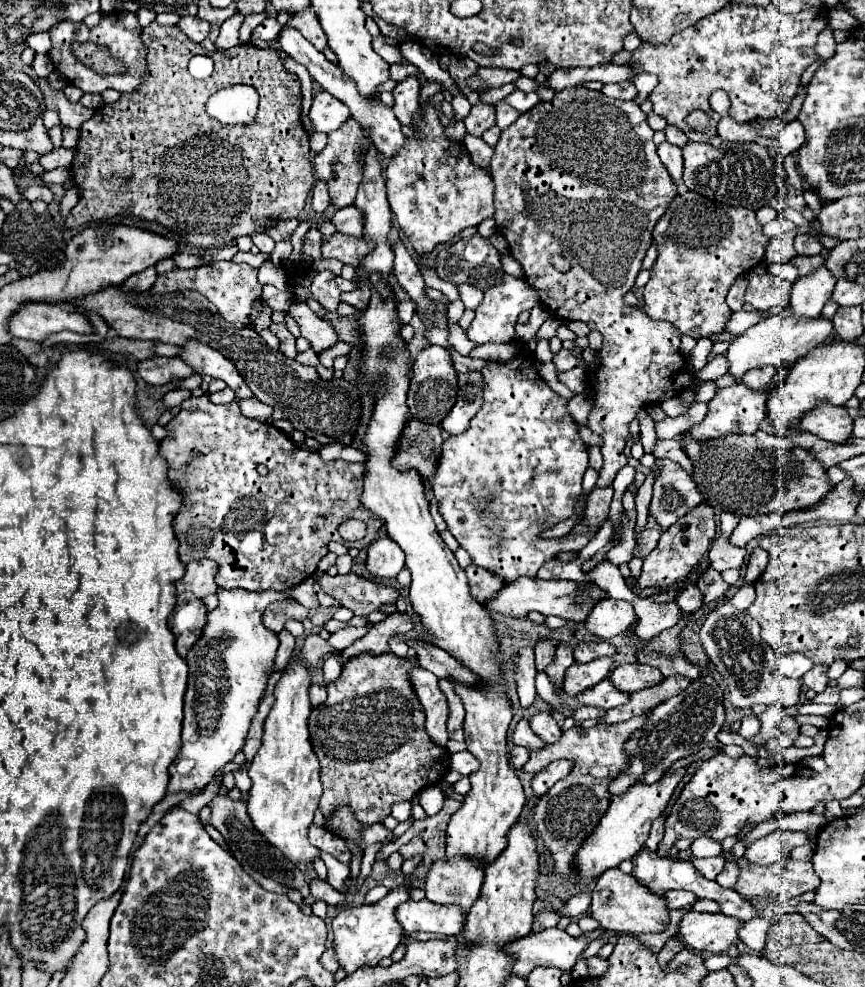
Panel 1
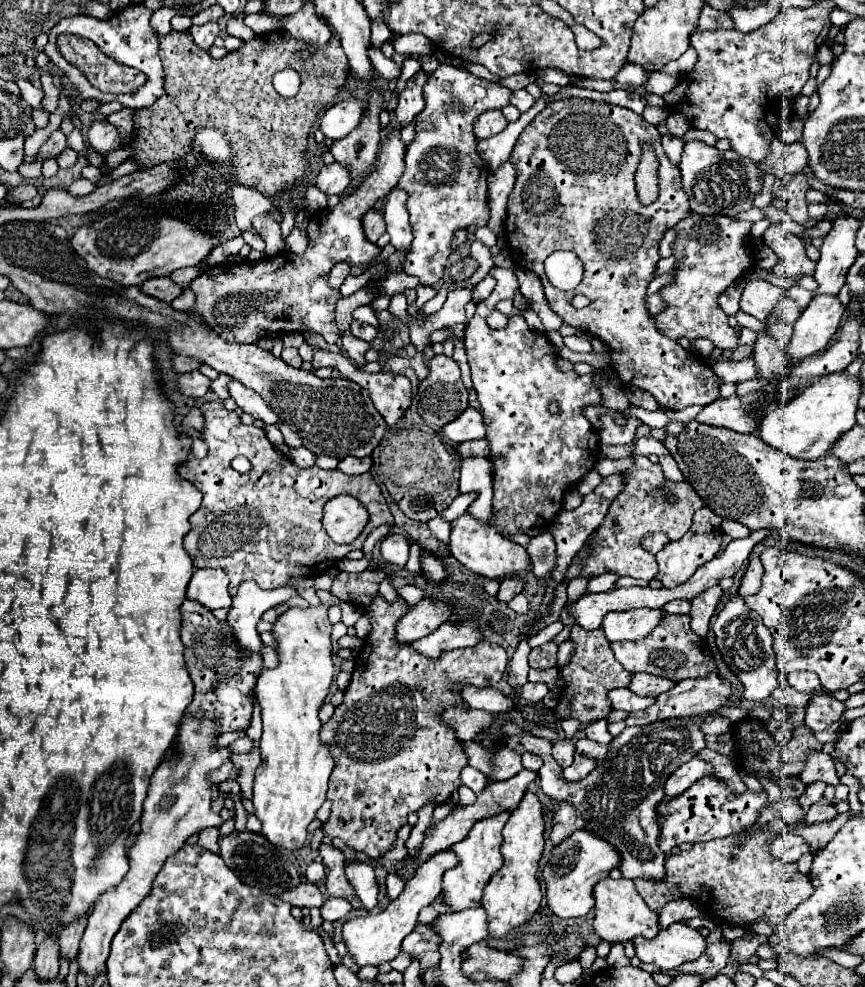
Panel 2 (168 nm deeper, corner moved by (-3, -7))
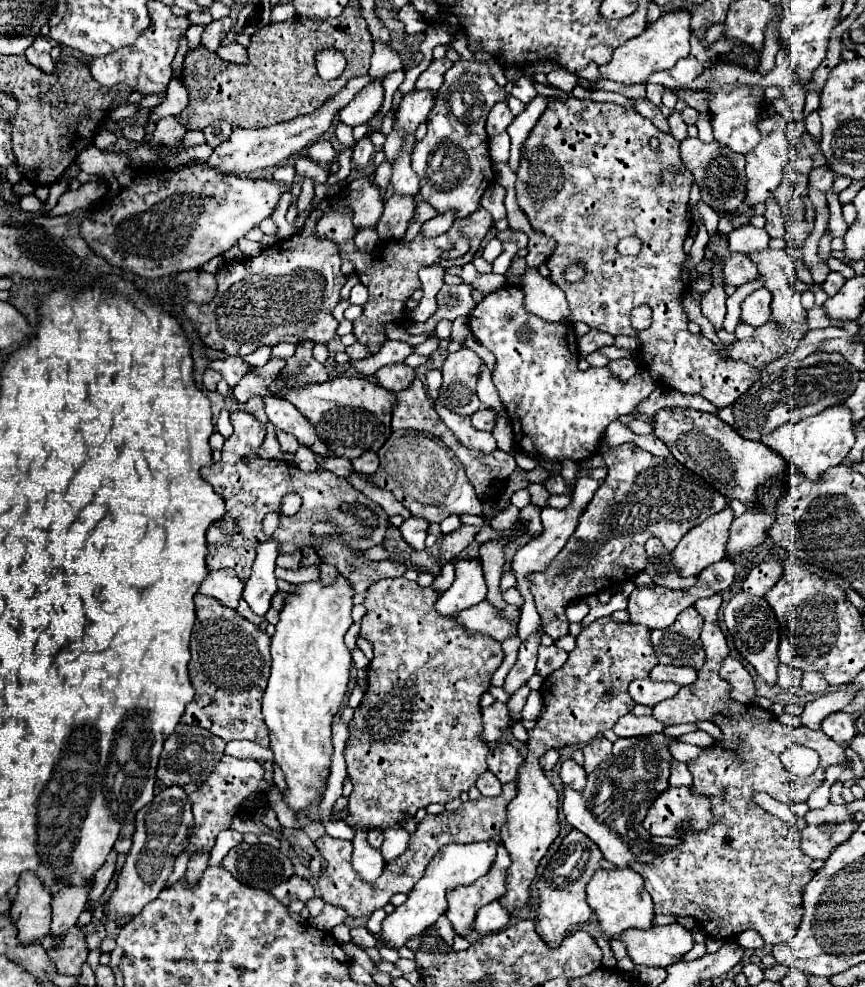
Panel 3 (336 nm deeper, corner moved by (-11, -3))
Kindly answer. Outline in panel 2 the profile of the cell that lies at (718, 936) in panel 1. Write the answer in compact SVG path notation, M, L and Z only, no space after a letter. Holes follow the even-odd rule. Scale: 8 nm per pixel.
M676 922L666 930L660 930L656 938L634 938L636 956L642 962L652 962L662 970L674 970L684 962L700 958L706 950L706 938L684 922Z

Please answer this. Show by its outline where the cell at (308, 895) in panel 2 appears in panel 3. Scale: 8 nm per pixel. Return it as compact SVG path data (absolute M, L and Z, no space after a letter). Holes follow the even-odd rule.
M292 876L288 882L272 888L270 894L276 896L286 906L290 906L294 900L300 900L300 902L306 904L308 900L312 900L316 896L314 886L306 878L300 878L300 876Z

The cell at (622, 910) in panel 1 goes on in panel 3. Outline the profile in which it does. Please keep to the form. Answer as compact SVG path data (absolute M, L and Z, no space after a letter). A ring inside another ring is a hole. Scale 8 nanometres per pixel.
M616 868L616 870L598 870L592 880L586 886L588 892L588 904L598 914L602 932L608 938L618 938L622 932L638 928L638 930L650 930L654 924L654 902L650 894L644 890L642 876L634 872L632 868Z

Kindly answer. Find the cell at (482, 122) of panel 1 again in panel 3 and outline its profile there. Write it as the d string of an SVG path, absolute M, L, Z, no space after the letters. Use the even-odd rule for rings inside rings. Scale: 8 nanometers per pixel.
M498 102L492 108L492 112L488 114L488 120L486 120L486 132L488 132L488 136L494 138L496 134L504 132L510 126L512 120L514 120L514 114L510 112L508 104L506 102Z

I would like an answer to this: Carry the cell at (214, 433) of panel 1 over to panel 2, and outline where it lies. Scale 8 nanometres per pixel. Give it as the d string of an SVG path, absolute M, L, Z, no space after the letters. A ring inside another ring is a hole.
M208 402L202 406L202 412L206 416L206 428L202 430L202 440L208 444L210 454L204 460L190 456L178 468L178 474L182 478L186 478L190 484L194 484L204 494L200 510L196 514L192 514L192 518L190 518L192 530L190 530L188 538L184 540L184 548L188 550L196 568L222 568L230 578L230 594L232 596L236 594L238 586L244 580L254 580L262 588L272 590L272 588L284 586L290 578L296 578L296 576L316 578L318 574L326 572L332 564L342 560L348 552L362 550L364 540L368 538L368 534L374 528L394 522L394 518L388 510L388 504L380 492L380 486L376 484L372 474L348 476L340 470L322 470L318 466L302 470L296 464L292 464L288 460L288 456L282 456L274 450L274 446L266 440L266 434L262 428L242 424L238 414L226 410L222 402ZM236 456L246 456L250 460L250 464L252 464L250 472L240 474L240 472L232 470L230 462ZM340 494L350 494L350 496L358 498L362 502L362 506L370 512L370 522L364 528L364 536L358 536L354 540L354 544L348 544L348 546L334 544L322 526L324 504Z

